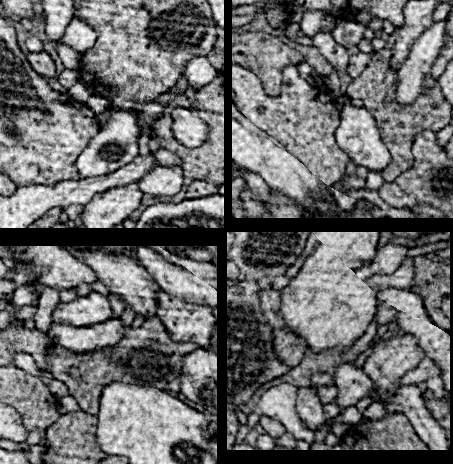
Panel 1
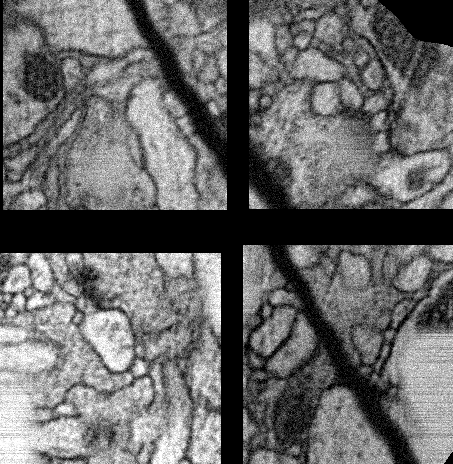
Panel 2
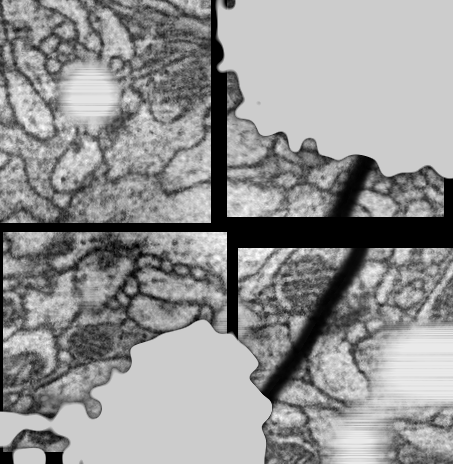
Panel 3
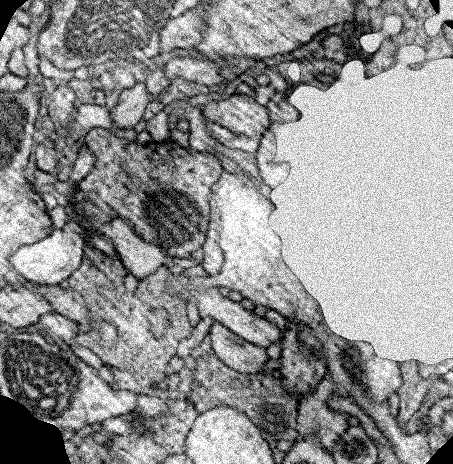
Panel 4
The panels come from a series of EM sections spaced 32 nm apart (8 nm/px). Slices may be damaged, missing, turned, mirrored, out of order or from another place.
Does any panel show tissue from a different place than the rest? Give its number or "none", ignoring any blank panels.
none

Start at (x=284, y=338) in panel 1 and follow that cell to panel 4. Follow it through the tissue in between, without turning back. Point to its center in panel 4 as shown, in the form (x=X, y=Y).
(x=186, y=32)

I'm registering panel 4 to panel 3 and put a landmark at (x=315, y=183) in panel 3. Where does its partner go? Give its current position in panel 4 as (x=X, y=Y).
(x=205, y=150)

